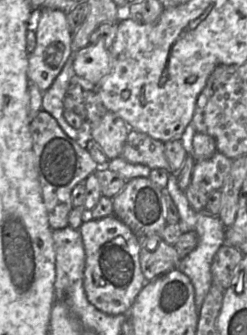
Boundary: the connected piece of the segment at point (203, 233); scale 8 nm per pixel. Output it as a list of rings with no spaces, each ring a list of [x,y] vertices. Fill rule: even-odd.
[[[170,173],[165,192],[171,197],[179,213],[179,225],[182,232],[194,231],[198,235],[198,243],[193,251],[188,253],[177,264],[177,269],[184,273],[191,281],[194,288],[194,301],[197,314],[200,313],[204,299],[212,285],[211,263],[218,249],[225,244],[226,228],[218,216],[207,212],[195,212],[192,210],[184,191],[177,183],[176,173]]]

